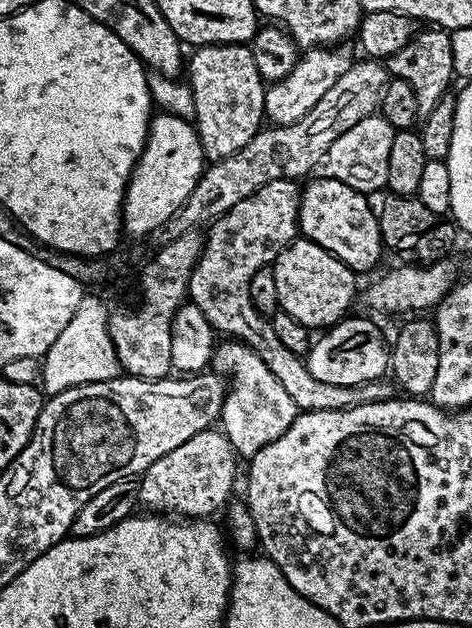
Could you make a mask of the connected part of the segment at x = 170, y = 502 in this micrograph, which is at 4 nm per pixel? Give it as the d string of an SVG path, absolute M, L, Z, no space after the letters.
M210 428L199 432L195 436L191 436L191 440L187 440L187 444L179 444L179 448L175 448L175 452L167 452L167 456L159 456L159 460L155 460L155 464L151 464L145 470L144 474L140 475L139 481L137 482L137 501L146 511L160 512L165 516L180 516L185 520L203 520L208 516L213 516L213 513L215 513L221 505L224 507L226 503L230 501L228 498L233 492L233 458L235 459L234 448L231 443L229 443L227 435L220 429Z

